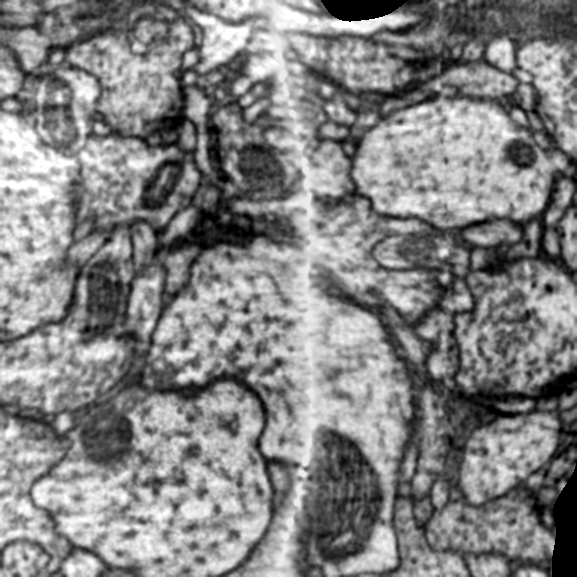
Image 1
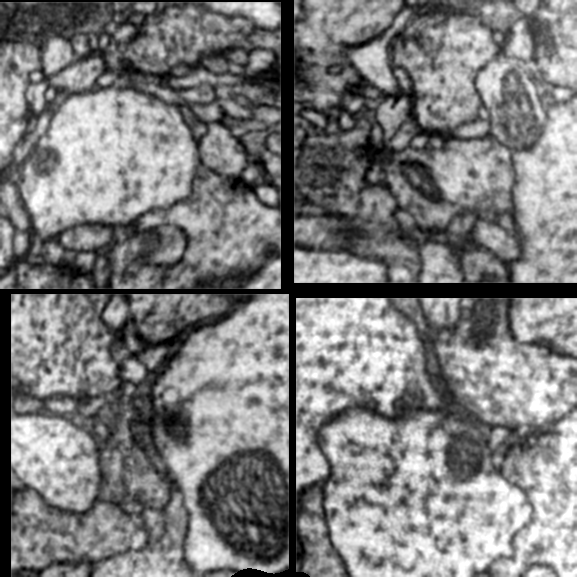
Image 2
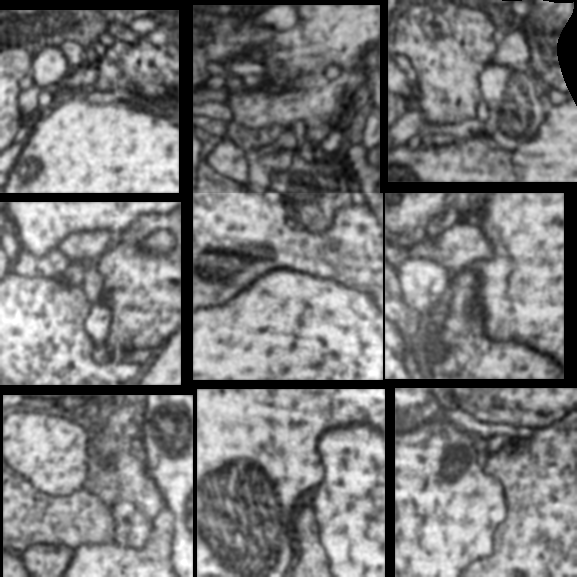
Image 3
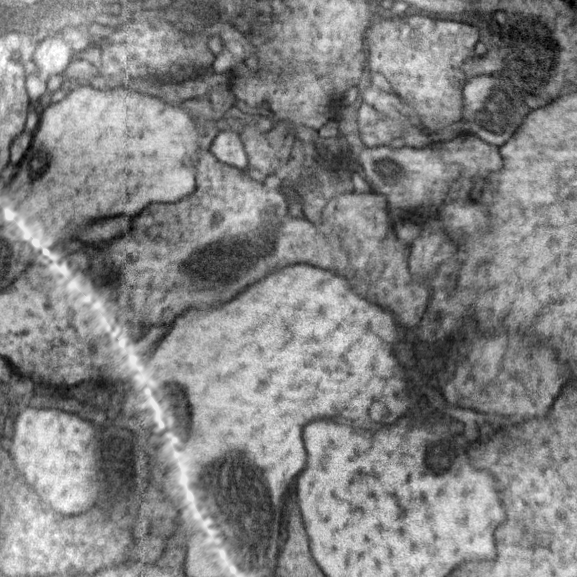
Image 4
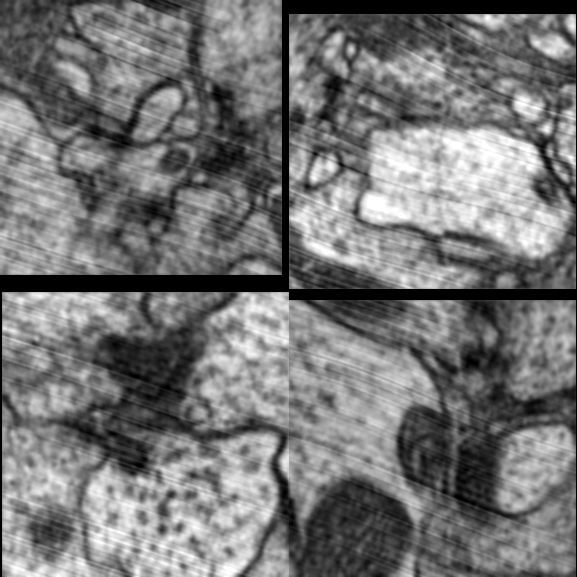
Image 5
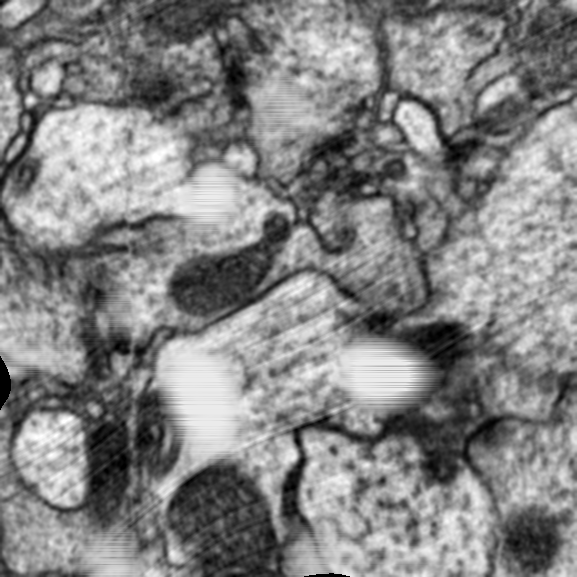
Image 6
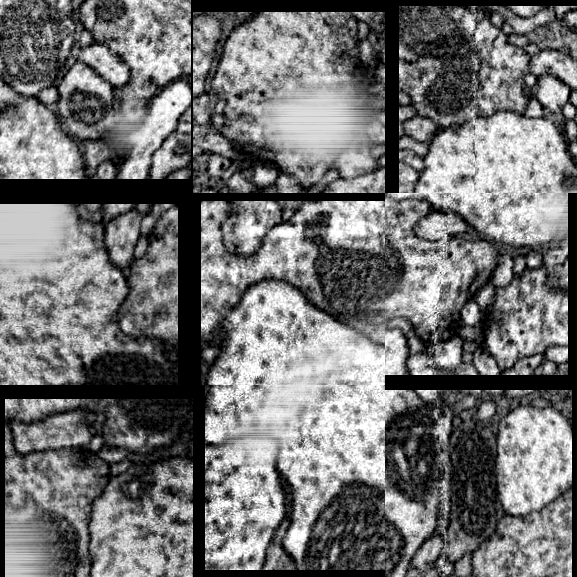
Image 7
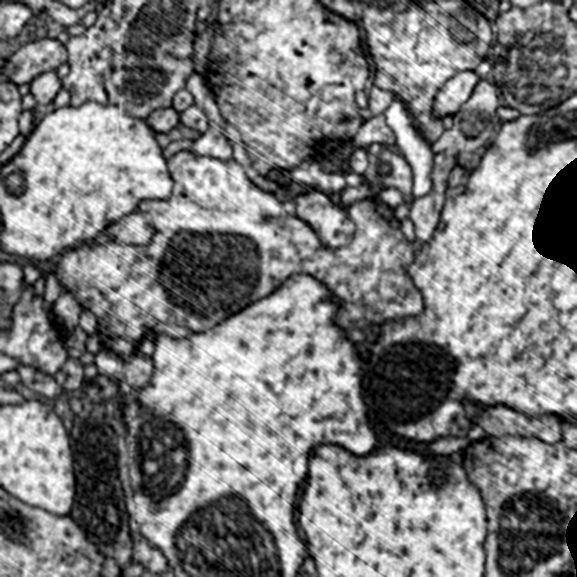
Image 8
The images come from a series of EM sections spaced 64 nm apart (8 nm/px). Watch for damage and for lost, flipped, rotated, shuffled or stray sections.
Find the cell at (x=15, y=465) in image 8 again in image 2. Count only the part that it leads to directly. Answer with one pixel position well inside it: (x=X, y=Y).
(x=46, y=451)

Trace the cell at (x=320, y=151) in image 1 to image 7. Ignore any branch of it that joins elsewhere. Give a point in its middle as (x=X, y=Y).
(x=354, y=161)

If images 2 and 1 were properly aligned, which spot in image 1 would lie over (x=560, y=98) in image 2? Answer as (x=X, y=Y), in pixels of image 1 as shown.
(x=17, y=107)

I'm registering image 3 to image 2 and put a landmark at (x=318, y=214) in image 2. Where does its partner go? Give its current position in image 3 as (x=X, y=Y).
(x=304, y=232)

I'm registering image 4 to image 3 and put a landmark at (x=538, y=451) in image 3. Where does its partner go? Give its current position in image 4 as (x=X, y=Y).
(x=532, y=443)

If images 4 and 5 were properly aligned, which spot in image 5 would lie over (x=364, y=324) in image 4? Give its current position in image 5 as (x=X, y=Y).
(x=221, y=330)

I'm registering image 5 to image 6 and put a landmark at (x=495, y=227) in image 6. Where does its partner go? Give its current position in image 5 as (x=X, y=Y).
(x=69, y=224)

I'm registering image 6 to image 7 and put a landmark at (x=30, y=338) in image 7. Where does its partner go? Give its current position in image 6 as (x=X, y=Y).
(x=518, y=304)

